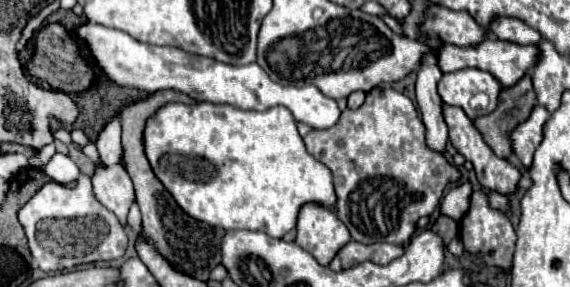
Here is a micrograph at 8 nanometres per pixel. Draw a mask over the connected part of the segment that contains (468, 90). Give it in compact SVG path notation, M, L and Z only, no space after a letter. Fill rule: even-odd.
M462 69L456 73L444 73L438 83L438 93L442 101L452 107L464 109L464 113L470 119L492 113L498 107L502 89L504 87L494 75L480 69ZM483 93L489 98L489 104L485 109L473 109L468 105L468 101L471 101L474 96Z

